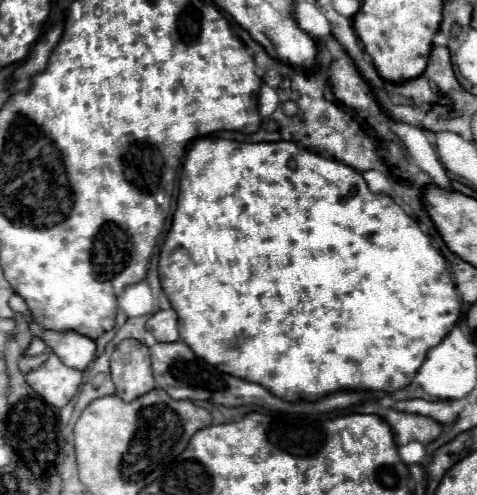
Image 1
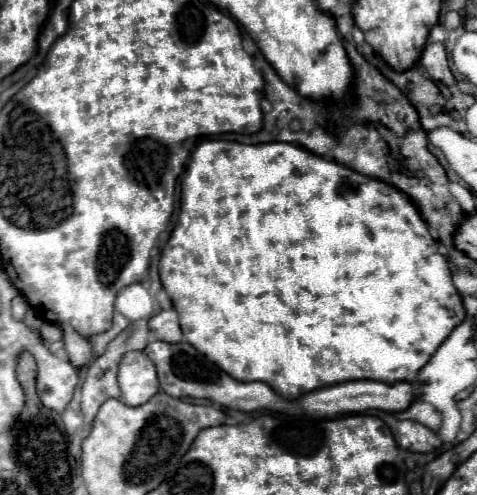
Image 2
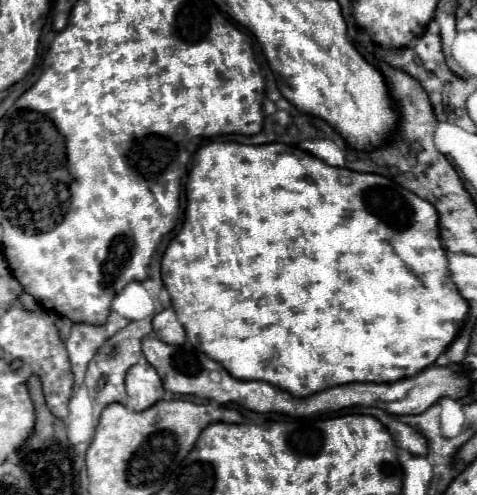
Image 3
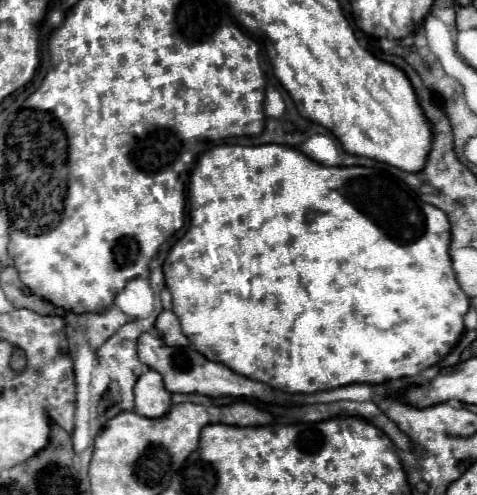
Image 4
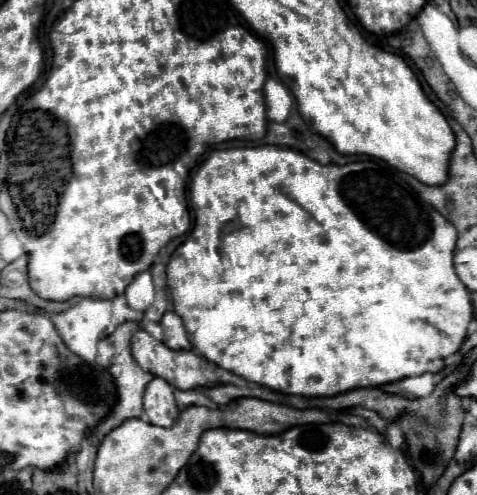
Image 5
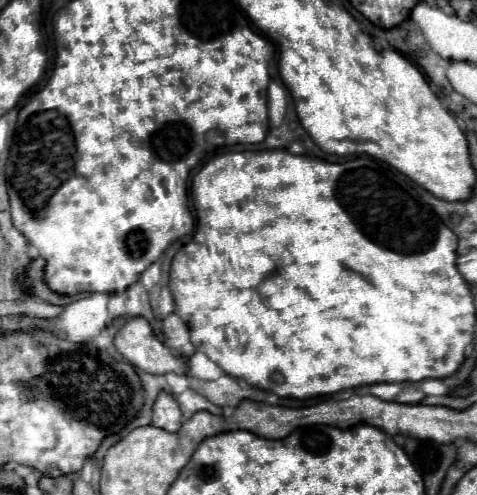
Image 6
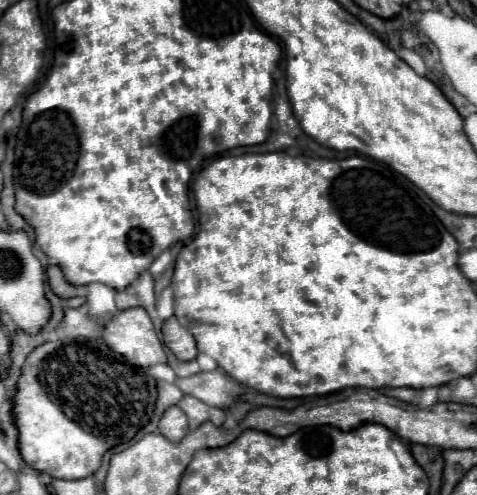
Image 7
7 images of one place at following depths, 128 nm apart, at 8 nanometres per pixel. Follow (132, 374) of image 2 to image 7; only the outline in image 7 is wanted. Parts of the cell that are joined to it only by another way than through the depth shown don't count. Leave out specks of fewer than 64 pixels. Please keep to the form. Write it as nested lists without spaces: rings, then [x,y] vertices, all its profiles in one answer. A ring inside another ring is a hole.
[[[172,406],[164,412],[158,432],[162,436],[166,436],[170,442],[178,444],[188,434],[188,418],[184,416],[184,412],[178,406]]]

